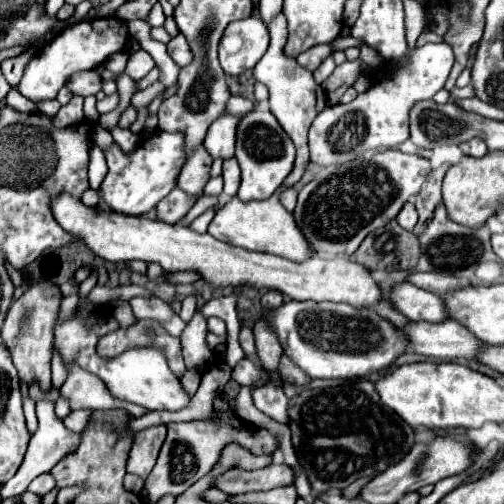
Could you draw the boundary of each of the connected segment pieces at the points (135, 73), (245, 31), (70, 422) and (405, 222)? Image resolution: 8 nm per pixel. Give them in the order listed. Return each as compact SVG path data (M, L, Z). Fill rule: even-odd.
M137 50L135 54L129 56L129 62L127 62L125 72L127 72L133 80L141 80L151 68L153 68L153 58L151 58L145 50Z
M259 18L231 22L219 42L219 60L225 74L239 76L251 70L269 46L269 30Z
M81 408L81 410L71 412L71 414L65 418L67 428L73 430L73 432L82 432L85 424L87 424L87 420L89 420L89 416L91 416L91 412L93 412L93 410L89 410L89 408Z
M407 202L407 204L401 208L401 212L397 214L397 222L399 222L405 230L413 230L413 226L417 224L417 210L415 210L415 206L413 206L411 202Z

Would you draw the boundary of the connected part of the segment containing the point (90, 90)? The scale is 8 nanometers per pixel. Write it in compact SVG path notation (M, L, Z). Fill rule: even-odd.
M93 70L91 72L77 72L67 80L65 86L69 88L71 94L85 98L85 96L97 94L101 90L101 76Z

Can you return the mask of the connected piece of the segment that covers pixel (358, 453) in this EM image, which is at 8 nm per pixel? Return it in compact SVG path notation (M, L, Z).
M333 380L333 386L327 388L315 388L315 390L307 388L289 400L287 412L297 458L315 494L321 494L321 490L331 490L331 488L347 488L359 478L387 470L389 466L401 462L401 458L409 454L409 446L413 446L415 442L415 430L411 426L405 426L405 422L401 422L401 418L397 418L393 410L381 406L381 398L377 398L375 384L369 380L357 380L357 382Z

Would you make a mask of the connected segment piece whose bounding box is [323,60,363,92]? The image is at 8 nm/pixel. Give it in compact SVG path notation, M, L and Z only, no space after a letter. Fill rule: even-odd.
M353 60L353 62L345 62L341 66L335 68L335 72L323 82L323 88L327 92L337 90L339 86L353 86L353 82L357 80L357 76L363 72L363 62L361 60Z

